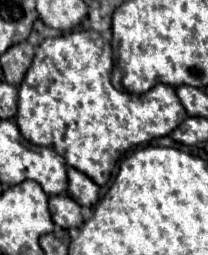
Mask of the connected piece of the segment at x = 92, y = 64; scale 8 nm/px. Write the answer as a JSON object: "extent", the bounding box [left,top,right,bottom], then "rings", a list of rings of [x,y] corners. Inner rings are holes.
{"extent":[16,30,186,186],"rings":[[[94,30],[72,32],[58,38],[46,38],[38,48],[28,68],[20,88],[18,88],[18,114],[16,124],[20,134],[38,146],[54,148],[60,156],[64,156],[66,164],[84,172],[92,178],[98,186],[104,186],[110,180],[110,174],[124,152],[134,146],[146,146],[154,138],[168,136],[184,118],[186,110],[180,104],[176,90],[166,84],[158,84],[152,90],[144,92],[142,96],[118,92],[110,84],[112,74],[112,48],[110,42],[104,40]]]}

